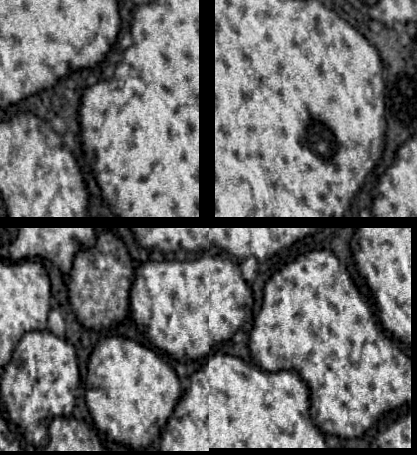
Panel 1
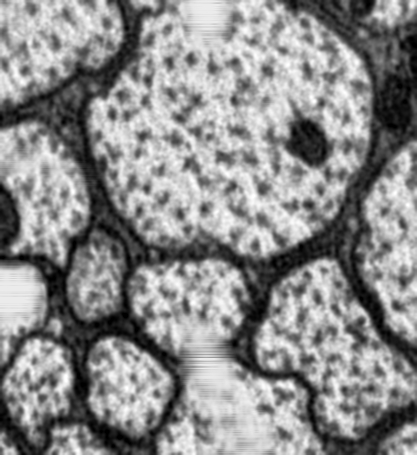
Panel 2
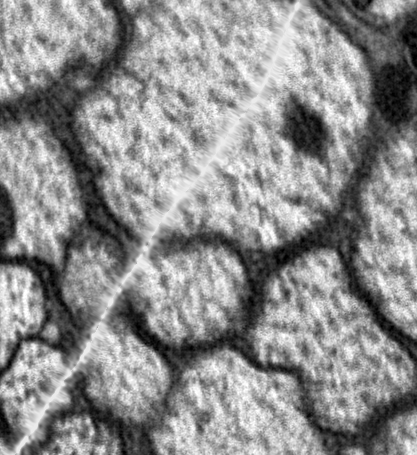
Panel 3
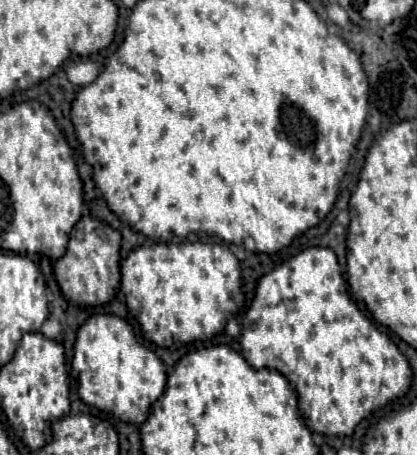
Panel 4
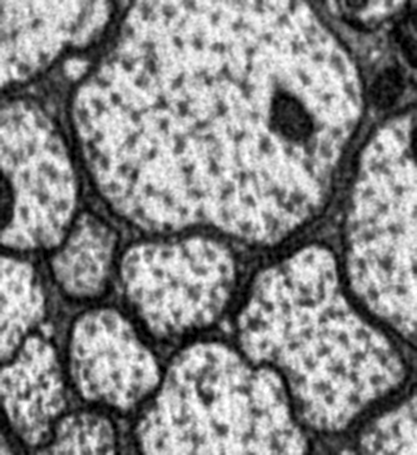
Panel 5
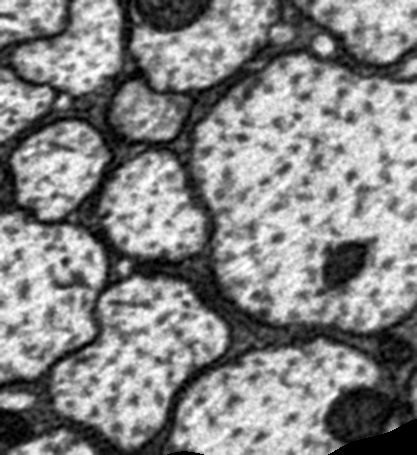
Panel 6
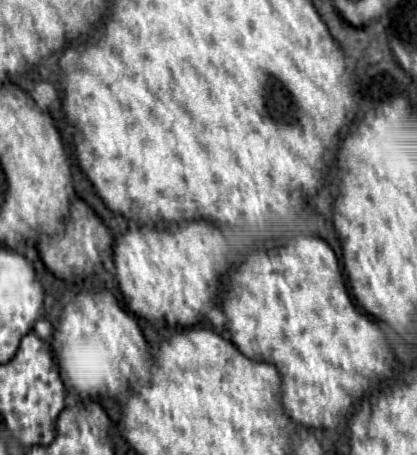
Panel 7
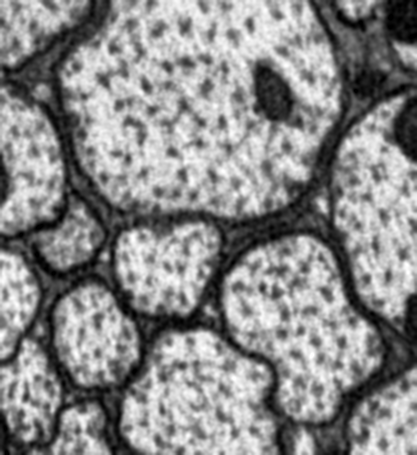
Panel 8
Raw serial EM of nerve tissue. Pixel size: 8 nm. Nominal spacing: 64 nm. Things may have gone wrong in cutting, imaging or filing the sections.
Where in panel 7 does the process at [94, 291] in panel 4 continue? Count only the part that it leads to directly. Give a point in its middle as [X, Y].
[77, 251]

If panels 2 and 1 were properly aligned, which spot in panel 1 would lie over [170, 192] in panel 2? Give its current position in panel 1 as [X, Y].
[160, 181]

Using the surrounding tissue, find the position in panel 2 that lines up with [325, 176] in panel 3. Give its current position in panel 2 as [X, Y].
[322, 181]

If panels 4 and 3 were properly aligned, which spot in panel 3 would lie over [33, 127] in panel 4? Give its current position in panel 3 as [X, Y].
[30, 132]

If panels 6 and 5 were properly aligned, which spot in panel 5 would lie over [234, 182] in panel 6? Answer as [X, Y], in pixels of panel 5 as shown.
[173, 189]

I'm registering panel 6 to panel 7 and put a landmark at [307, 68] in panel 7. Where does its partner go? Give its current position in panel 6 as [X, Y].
[391, 272]

